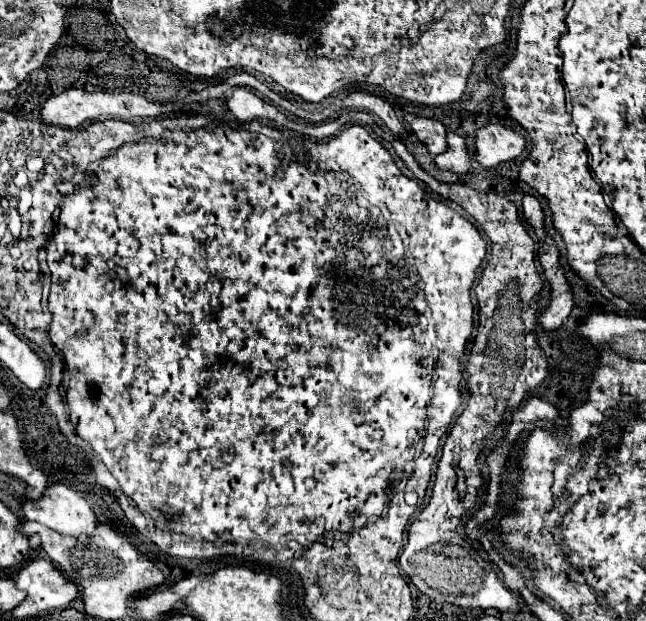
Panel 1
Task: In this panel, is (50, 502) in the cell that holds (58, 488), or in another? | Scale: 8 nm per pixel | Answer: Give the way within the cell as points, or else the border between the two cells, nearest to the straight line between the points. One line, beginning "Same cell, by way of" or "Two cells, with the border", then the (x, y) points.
Same cell, by way of (52, 503)

